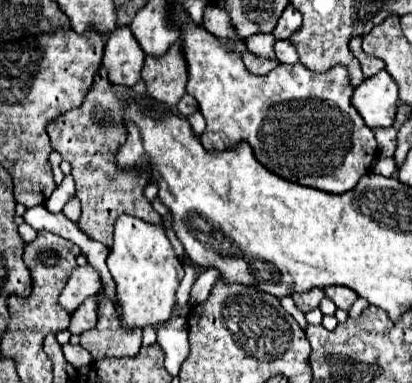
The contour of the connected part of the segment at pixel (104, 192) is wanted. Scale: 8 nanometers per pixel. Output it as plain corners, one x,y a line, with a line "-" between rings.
100,67
84,103
78,109
64,113
60,119
50,123
48,127
52,149
58,151
62,159
72,165
72,177
76,181
76,195
82,201
82,217
78,225
92,239
104,243
106,247
112,247
114,221
122,213
130,213
148,223
162,223
162,217
152,209
152,203
148,203
142,195
144,187
148,185
146,175
138,171
134,171
134,175
126,175
126,171
118,171
116,167
114,147
118,147
118,143
122,143
122,139
126,137
124,119
122,119
122,103
128,97
136,97
138,101
142,101
142,105
148,105
146,97
136,93
134,89
128,89
124,85
114,85
108,79
106,69

